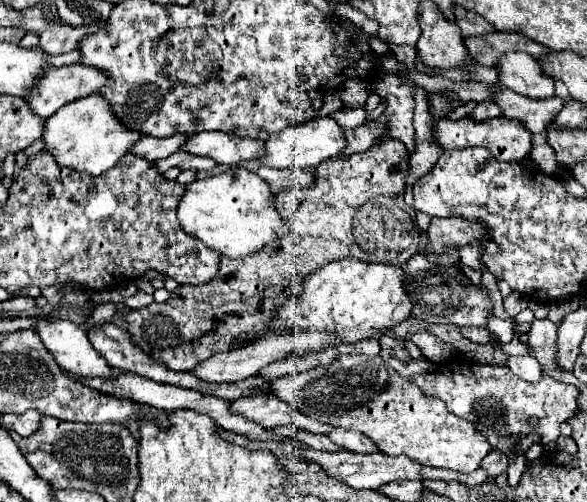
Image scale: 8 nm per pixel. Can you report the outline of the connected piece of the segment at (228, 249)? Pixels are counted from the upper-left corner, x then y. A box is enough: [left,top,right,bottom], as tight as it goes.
[176,166,286,258]

